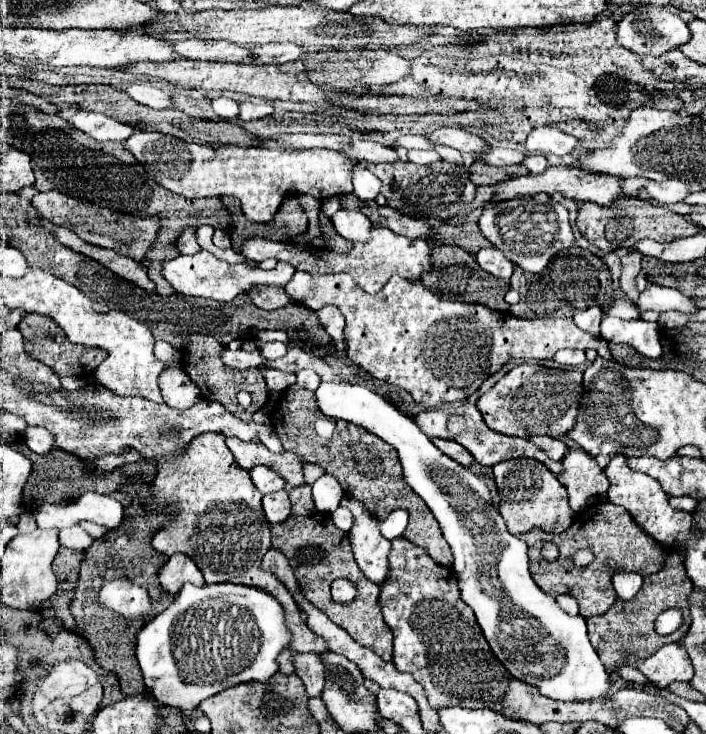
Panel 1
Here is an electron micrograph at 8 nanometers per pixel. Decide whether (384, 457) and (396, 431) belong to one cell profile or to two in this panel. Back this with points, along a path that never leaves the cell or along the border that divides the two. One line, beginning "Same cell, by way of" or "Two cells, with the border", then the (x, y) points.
Two cells, with the border (374, 434), (395, 449), (399, 457), (399, 464), (402, 467)

